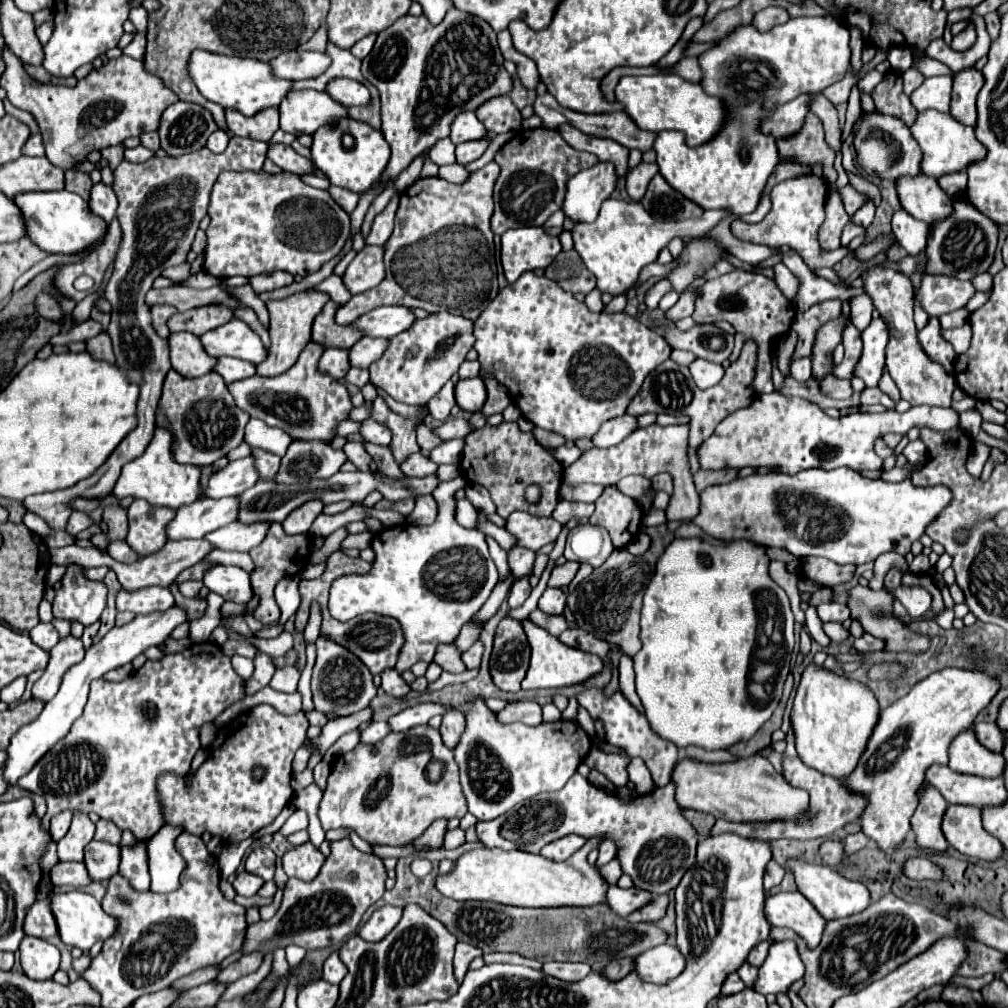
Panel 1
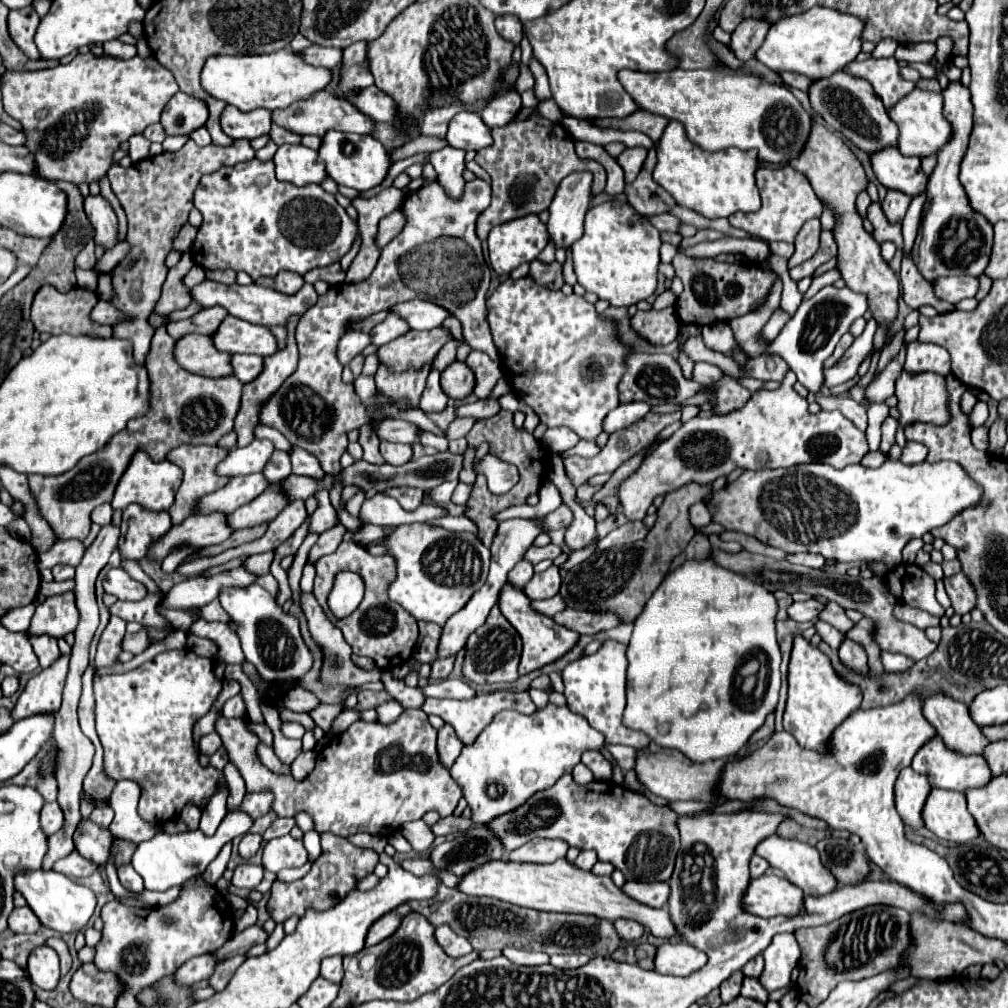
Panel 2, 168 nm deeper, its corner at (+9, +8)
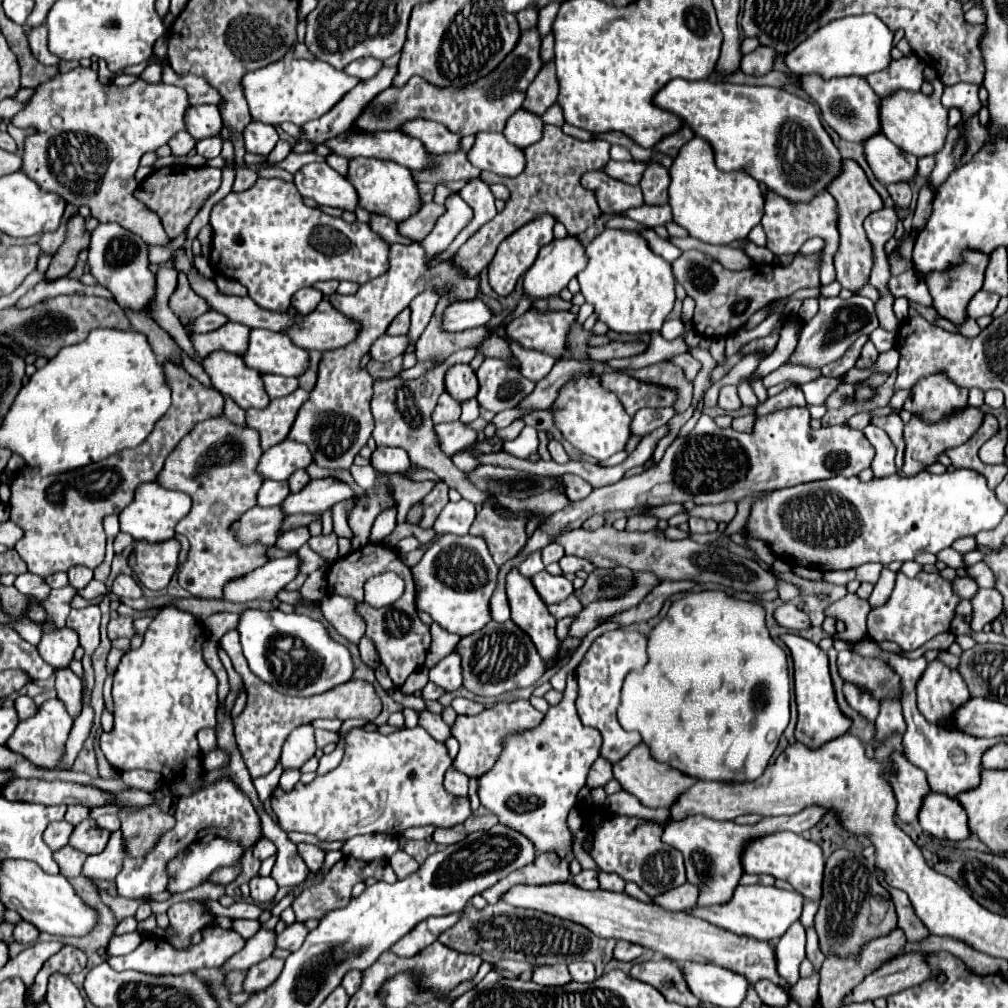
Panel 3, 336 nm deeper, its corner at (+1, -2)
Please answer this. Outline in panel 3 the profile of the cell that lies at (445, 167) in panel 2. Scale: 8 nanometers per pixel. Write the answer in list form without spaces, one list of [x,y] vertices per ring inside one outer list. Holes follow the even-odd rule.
[[[452,194],[446,200],[446,208],[448,208],[446,214],[440,216],[440,220],[436,222],[436,226],[432,228],[432,232],[420,242],[428,258],[438,256],[440,252],[444,252],[452,244],[452,240],[458,236],[458,232],[472,218],[470,206],[458,194]]]

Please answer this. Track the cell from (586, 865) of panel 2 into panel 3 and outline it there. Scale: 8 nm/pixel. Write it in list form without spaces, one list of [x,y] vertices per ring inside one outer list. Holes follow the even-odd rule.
[[[582,870],[578,876],[572,878],[572,882],[582,890],[596,890],[598,888],[598,874],[594,870]]]

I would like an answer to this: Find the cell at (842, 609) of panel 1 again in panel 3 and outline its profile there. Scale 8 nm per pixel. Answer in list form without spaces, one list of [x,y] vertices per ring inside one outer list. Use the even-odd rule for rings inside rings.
[[[782,604],[774,610],[774,618],[780,626],[784,628],[794,628],[794,630],[806,630],[810,628],[808,616],[794,604]]]

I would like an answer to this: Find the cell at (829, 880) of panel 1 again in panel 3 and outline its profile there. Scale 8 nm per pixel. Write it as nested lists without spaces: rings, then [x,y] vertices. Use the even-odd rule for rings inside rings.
[[[774,832],[748,842],[742,850],[740,860],[746,874],[770,874],[774,878],[790,882],[794,890],[800,892],[806,900],[820,900],[824,854],[816,842],[792,832]]]

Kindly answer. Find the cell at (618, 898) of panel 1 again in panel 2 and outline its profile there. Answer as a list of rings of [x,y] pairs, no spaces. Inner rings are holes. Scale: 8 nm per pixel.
[[[626,882],[622,886],[622,892],[640,904],[662,908],[668,900],[668,882]]]

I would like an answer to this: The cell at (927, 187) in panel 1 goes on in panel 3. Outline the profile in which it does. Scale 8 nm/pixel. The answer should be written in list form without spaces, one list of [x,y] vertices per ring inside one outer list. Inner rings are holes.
[[[876,134],[864,140],[864,154],[874,176],[884,186],[900,180],[908,182],[916,174],[918,158],[896,148],[884,134]]]

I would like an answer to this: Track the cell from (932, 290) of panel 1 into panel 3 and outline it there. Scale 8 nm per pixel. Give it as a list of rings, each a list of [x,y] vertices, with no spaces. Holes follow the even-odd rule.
[[[980,290],[980,292],[974,296],[974,300],[968,304],[968,316],[974,318],[974,320],[980,318],[980,316],[992,316],[992,312],[994,312],[996,306],[998,306],[998,300],[1000,300],[1000,296]]]

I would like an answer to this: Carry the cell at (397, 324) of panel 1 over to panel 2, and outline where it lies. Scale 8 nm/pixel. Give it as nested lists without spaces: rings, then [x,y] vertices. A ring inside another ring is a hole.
[[[424,300],[398,302],[390,308],[390,314],[400,314],[412,330],[432,330],[432,326],[442,326],[444,318],[450,316],[444,308]]]

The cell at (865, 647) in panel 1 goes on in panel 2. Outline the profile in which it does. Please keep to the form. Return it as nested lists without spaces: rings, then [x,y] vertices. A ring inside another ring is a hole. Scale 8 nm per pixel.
[[[846,638],[846,640],[842,642],[842,646],[840,646],[840,650],[838,650],[838,656],[840,656],[840,660],[842,660],[844,664],[860,670],[862,674],[868,670],[868,664],[866,664],[868,658],[866,658],[864,648],[862,648],[858,642],[850,640],[850,638]]]

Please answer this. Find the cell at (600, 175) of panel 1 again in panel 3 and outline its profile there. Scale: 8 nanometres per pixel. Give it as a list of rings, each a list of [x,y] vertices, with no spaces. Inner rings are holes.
[[[578,238],[552,240],[544,246],[524,276],[524,294],[534,304],[540,298],[554,298],[568,286],[568,282],[584,268],[584,246]]]

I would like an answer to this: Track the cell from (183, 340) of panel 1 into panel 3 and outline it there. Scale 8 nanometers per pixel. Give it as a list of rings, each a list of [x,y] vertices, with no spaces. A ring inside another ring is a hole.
[[[212,352],[208,358],[202,360],[202,366],[208,372],[214,388],[218,392],[228,394],[240,408],[248,410],[248,408],[264,408],[264,406],[268,406],[270,396],[264,390],[264,382],[262,382],[260,372],[256,372],[254,368],[248,368],[240,356],[232,356],[230,352]]]

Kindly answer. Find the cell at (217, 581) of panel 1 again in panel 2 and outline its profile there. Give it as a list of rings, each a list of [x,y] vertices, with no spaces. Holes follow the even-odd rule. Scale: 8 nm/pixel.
[[[250,584],[246,588],[232,586],[222,588],[218,596],[222,608],[230,614],[234,622],[240,624],[238,638],[242,642],[242,650],[248,662],[256,666],[260,676],[266,682],[282,680],[282,678],[300,678],[312,666],[312,656],[302,642],[298,630],[298,618],[286,614],[278,604],[276,598],[270,596],[262,586]]]

